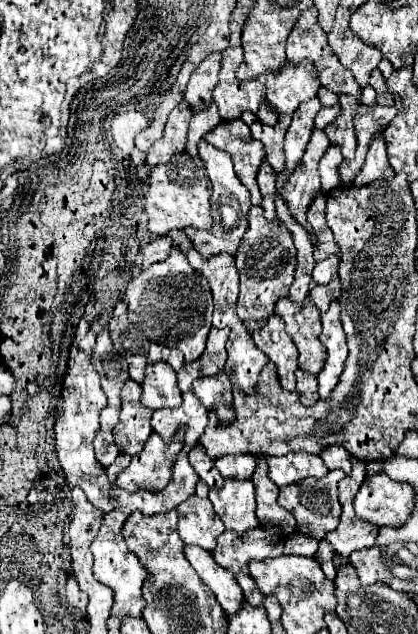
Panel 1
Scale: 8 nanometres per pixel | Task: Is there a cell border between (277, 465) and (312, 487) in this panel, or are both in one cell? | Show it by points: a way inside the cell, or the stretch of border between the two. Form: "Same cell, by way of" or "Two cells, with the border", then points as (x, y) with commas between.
Two cells, with the border (279, 489), (285, 488), (287, 485), (290, 484), (298, 484), (299, 481), (305, 480), (306, 478), (323, 478), (324, 476), (326, 476), (329, 470)

